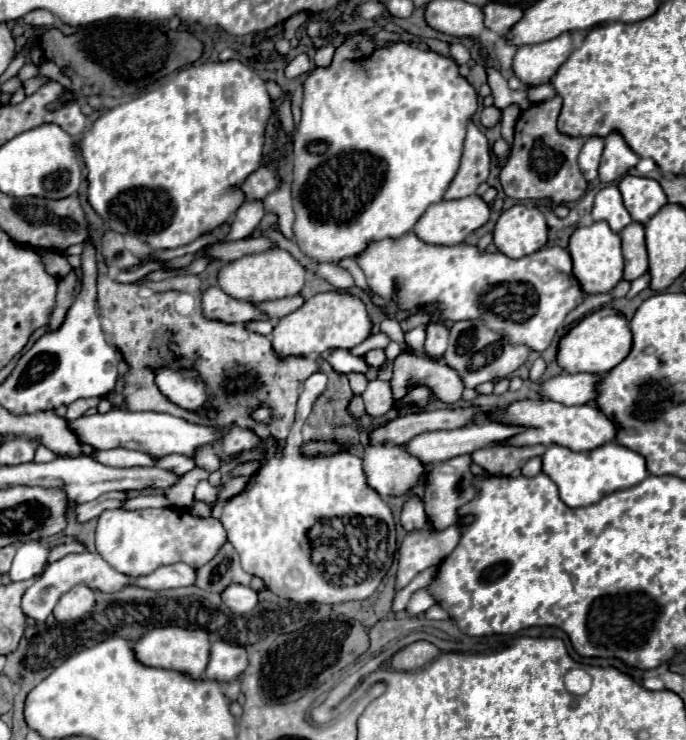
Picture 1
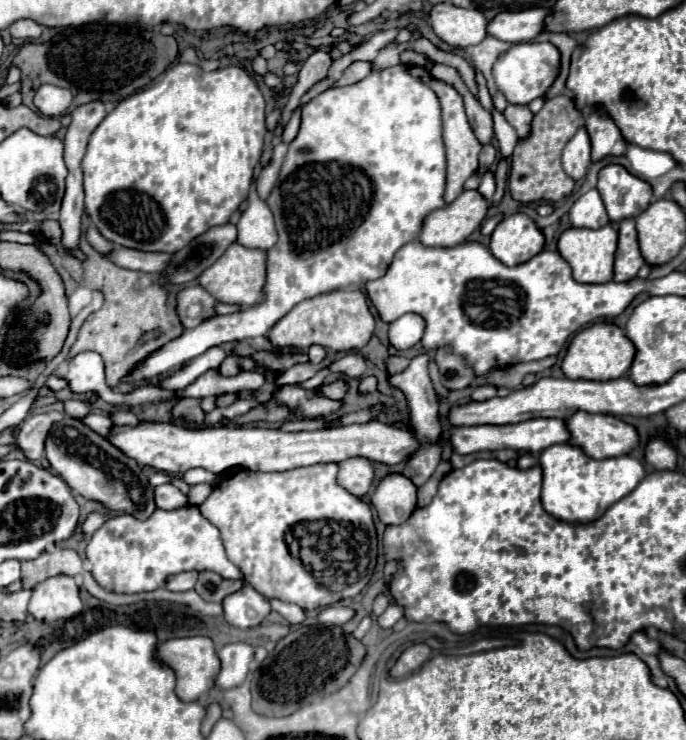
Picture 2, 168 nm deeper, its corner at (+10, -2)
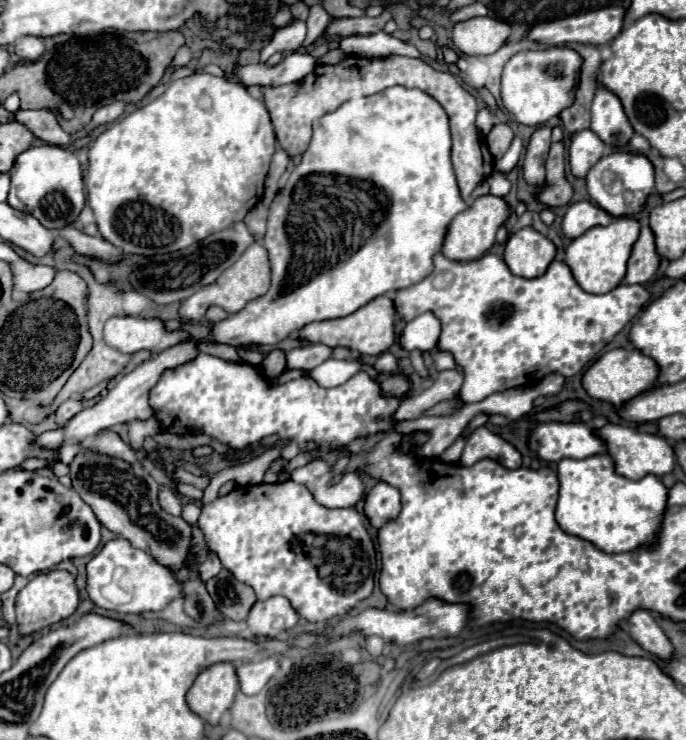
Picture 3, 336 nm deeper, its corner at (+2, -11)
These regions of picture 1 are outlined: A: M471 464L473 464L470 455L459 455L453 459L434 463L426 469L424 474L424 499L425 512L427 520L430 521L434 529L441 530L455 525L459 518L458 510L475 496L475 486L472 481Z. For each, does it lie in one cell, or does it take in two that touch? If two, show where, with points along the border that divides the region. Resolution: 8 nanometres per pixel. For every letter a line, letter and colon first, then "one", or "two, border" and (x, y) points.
A: one

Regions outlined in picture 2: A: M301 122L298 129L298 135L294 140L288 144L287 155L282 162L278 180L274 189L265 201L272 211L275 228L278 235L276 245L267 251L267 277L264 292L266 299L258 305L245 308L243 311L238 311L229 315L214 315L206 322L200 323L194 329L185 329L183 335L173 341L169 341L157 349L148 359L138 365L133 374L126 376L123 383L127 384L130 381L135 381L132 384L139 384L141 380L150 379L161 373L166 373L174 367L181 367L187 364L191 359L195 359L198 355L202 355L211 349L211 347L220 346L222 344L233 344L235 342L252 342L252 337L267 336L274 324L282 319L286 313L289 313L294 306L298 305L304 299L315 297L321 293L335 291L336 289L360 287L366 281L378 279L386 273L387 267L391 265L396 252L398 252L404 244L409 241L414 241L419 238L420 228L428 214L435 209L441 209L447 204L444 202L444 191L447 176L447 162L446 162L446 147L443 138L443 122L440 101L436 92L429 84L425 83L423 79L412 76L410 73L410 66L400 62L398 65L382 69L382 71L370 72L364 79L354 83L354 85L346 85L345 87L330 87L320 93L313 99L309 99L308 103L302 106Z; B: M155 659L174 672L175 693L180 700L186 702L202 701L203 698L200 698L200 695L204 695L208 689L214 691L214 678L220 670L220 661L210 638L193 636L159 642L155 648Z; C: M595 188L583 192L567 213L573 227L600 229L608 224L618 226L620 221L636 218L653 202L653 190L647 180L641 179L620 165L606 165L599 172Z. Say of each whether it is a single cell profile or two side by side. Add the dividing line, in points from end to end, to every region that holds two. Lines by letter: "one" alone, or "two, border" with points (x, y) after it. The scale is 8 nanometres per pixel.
A: one
B: one
C: two, border (594, 188), (599, 193), (607, 216), (612, 222)

